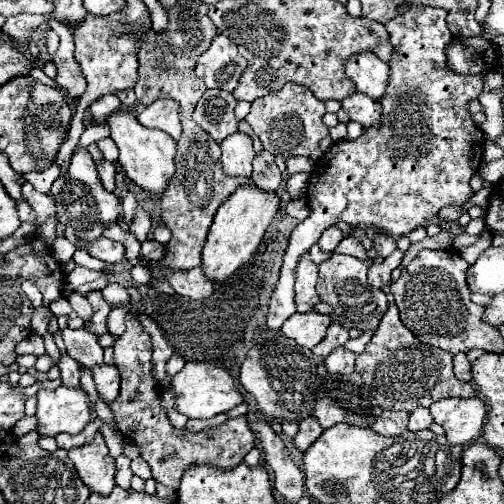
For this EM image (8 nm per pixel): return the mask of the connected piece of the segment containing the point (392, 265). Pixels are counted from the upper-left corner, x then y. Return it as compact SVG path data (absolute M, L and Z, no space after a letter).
M396 249L392 255L388 255L382 263L376 263L376 265L372 265L370 269L368 269L368 283L372 285L372 287L378 287L378 289L382 289L382 287L386 287L388 283L390 283L390 273L400 265L400 261L402 261L402 251L400 249Z

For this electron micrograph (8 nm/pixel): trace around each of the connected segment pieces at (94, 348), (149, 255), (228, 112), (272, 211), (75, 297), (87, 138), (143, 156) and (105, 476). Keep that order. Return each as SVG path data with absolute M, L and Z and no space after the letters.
M64 329L62 331L66 353L76 359L80 365L86 365L88 369L94 369L98 365L104 365L102 361L102 347L98 345L98 339L90 331L82 329Z
M146 239L142 243L142 251L140 251L140 257L142 259L152 259L152 261L160 261L166 253L166 245L154 241L154 239Z
M206 89L200 97L192 119L216 141L222 143L228 135L236 131L238 119L234 114L236 99L230 91Z
M238 187L232 197L228 197L216 211L212 227L208 231L204 249L202 249L202 271L208 279L216 283L228 279L240 265L244 265L254 251L258 249L264 231L272 217L276 215L280 199L272 191L262 191L258 187Z
M70 293L70 297L68 297L68 301L70 301L70 305L72 305L72 309L84 319L84 321L88 321L88 315L90 315L90 309L88 309L88 299L84 297L84 295L80 295L80 293Z
M94 123L94 125L88 125L88 127L84 129L80 141L78 141L78 147L88 147L90 143L96 143L96 141L108 137L108 135L110 135L110 131L108 131L106 125L96 125L96 123Z
M120 111L120 115L112 115L112 119L108 119L108 127L112 131L110 137L114 139L120 151L118 163L126 171L128 179L148 195L162 195L176 173L176 165L174 165L176 141L164 131L140 127L136 117L128 111Z
M100 433L92 443L72 449L70 461L92 493L108 495L114 489L114 457L110 457Z

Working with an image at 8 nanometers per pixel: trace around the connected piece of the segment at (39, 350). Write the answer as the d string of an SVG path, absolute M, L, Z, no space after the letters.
M30 335L30 337L26 337L24 341L20 341L20 343L16 345L16 353L18 353L18 355L32 353L32 355L36 355L36 357L44 355L44 341L42 341L42 337L40 337L40 335Z

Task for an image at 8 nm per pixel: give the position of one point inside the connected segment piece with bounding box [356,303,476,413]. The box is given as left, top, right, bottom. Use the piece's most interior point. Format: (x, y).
(403, 374)

